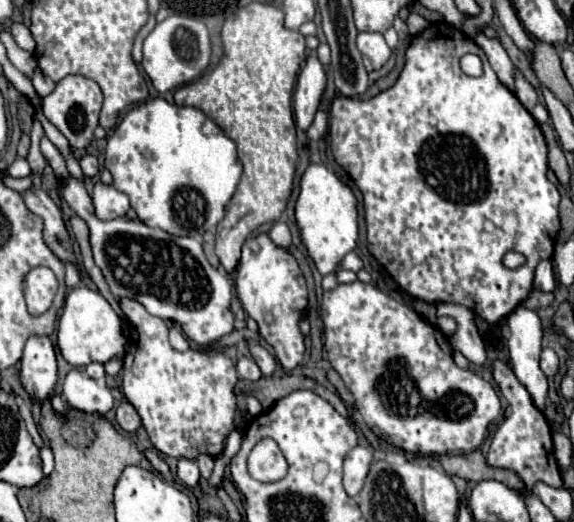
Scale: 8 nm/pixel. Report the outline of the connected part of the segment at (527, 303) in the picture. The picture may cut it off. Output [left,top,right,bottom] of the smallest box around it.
[521,289,555,309]

